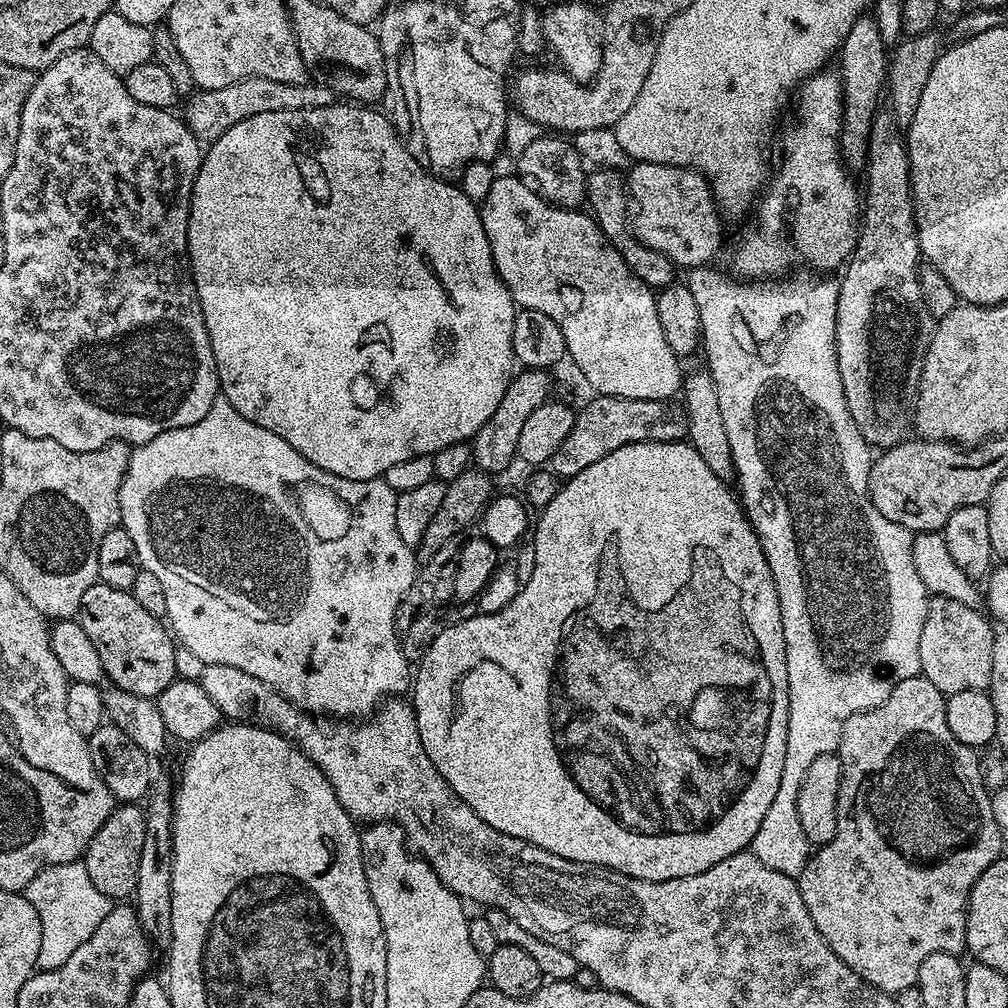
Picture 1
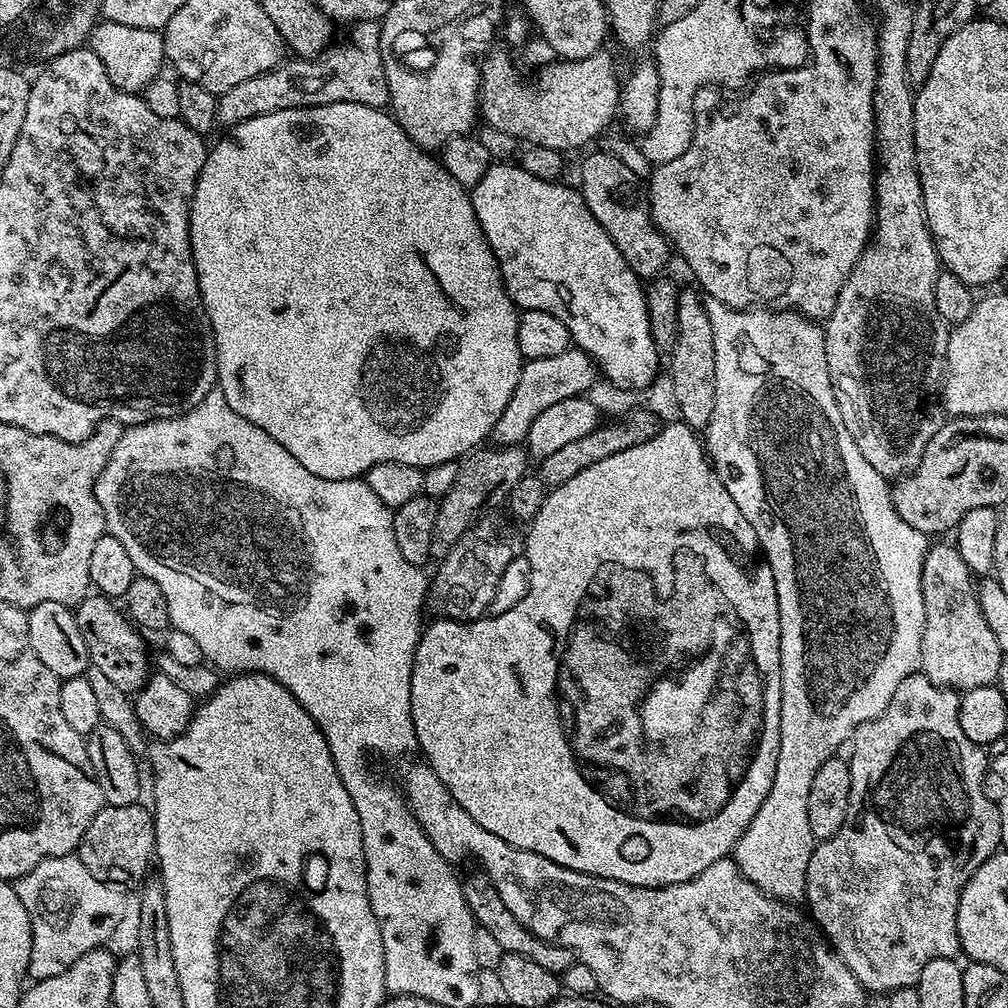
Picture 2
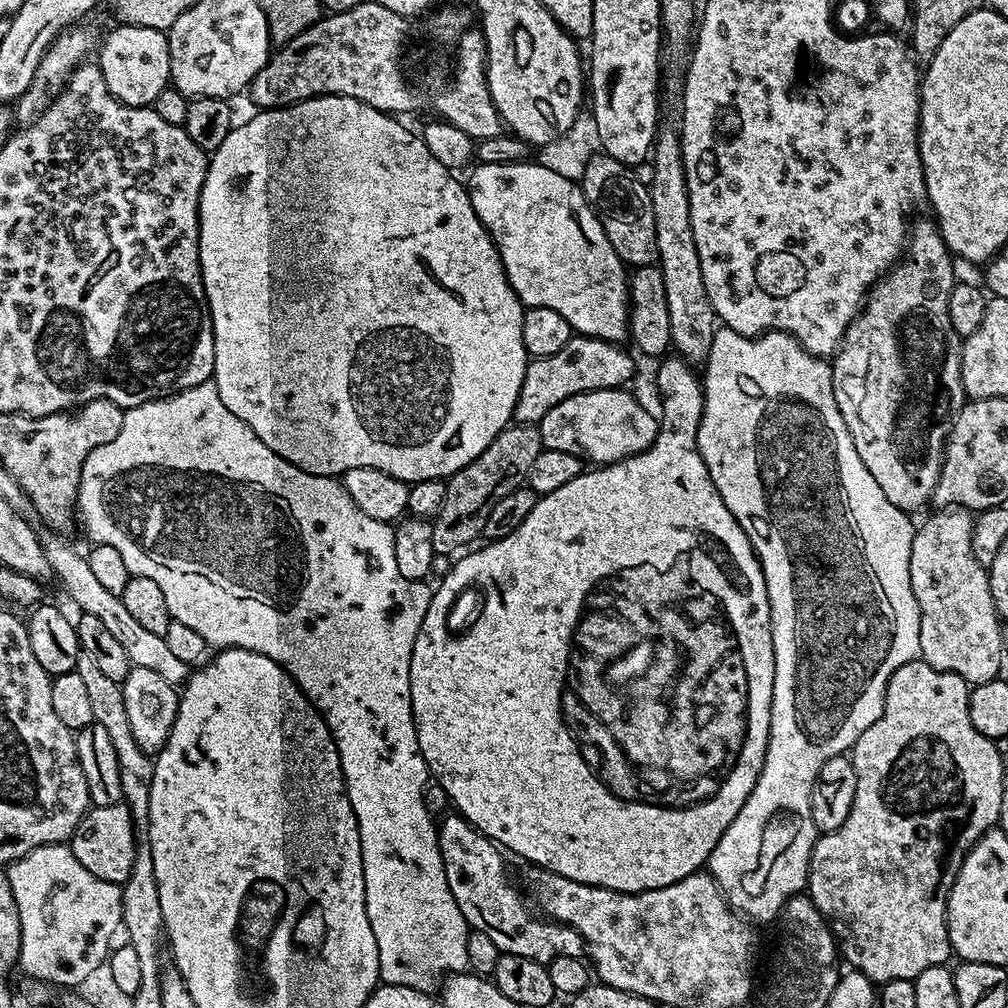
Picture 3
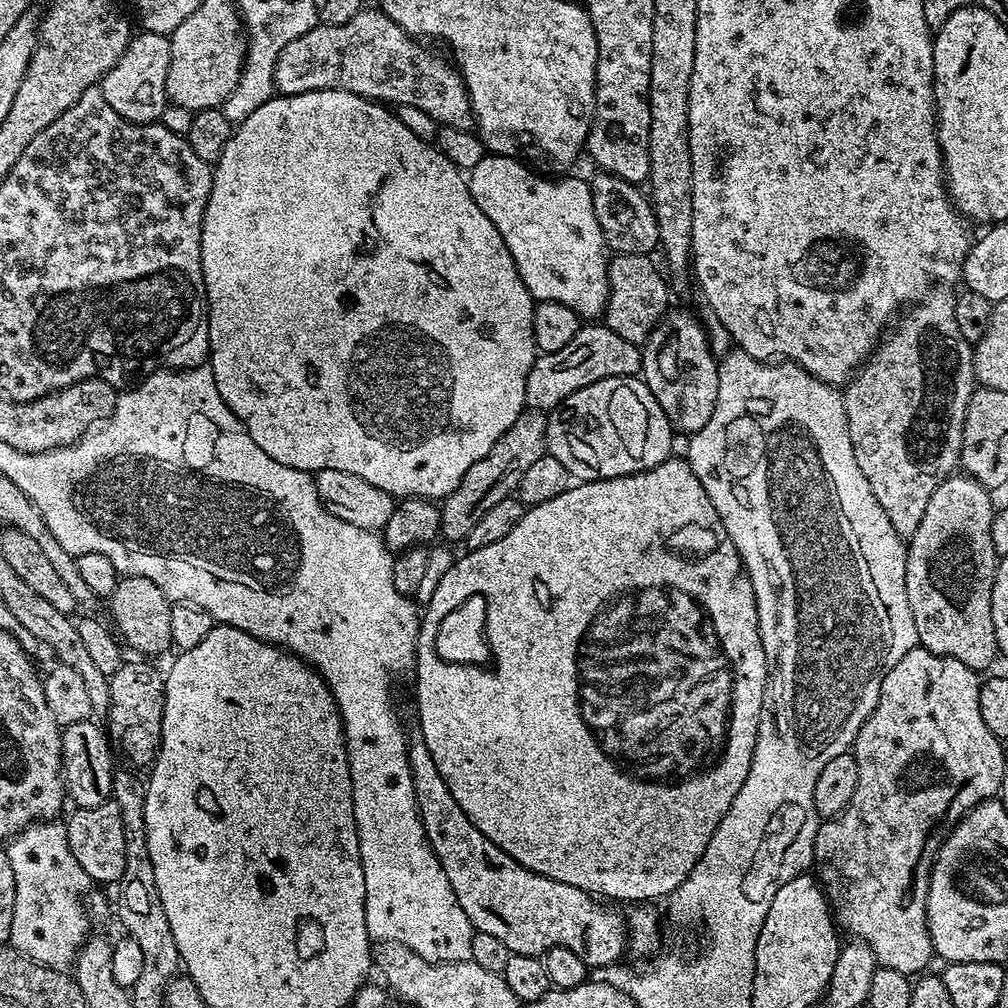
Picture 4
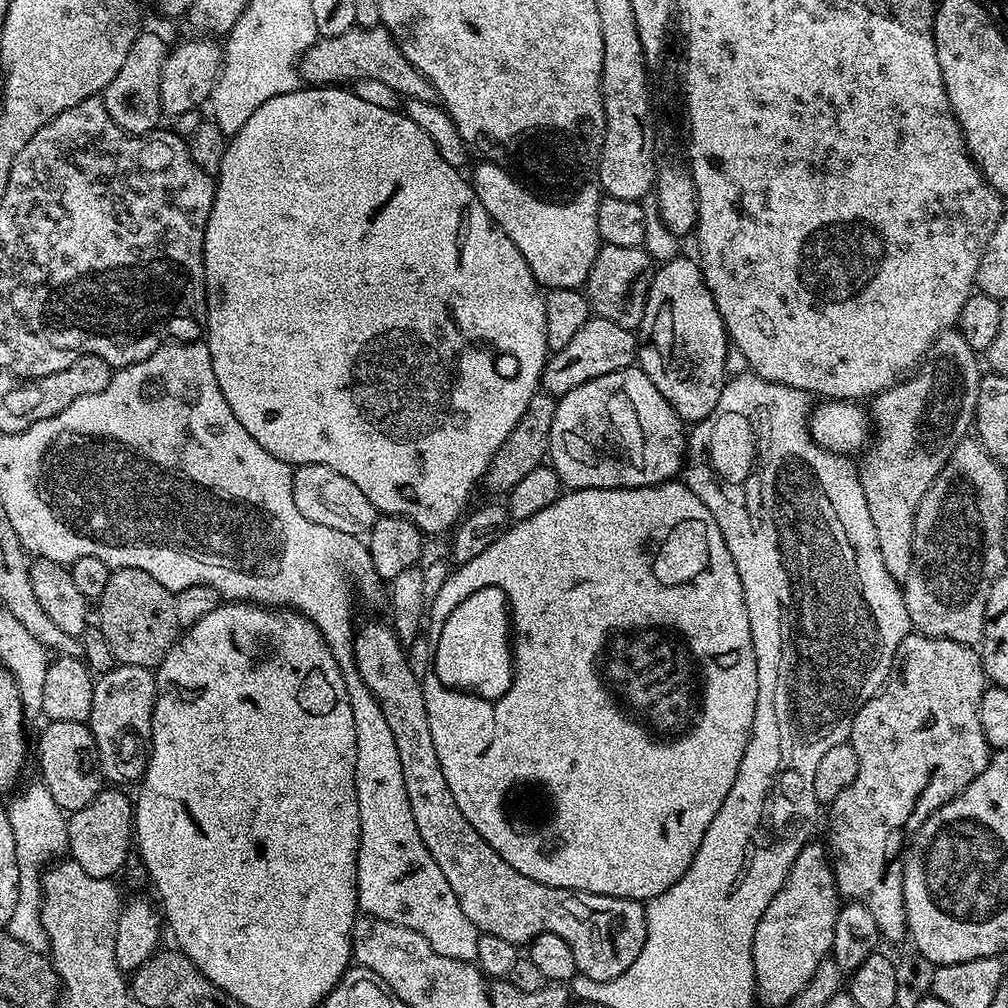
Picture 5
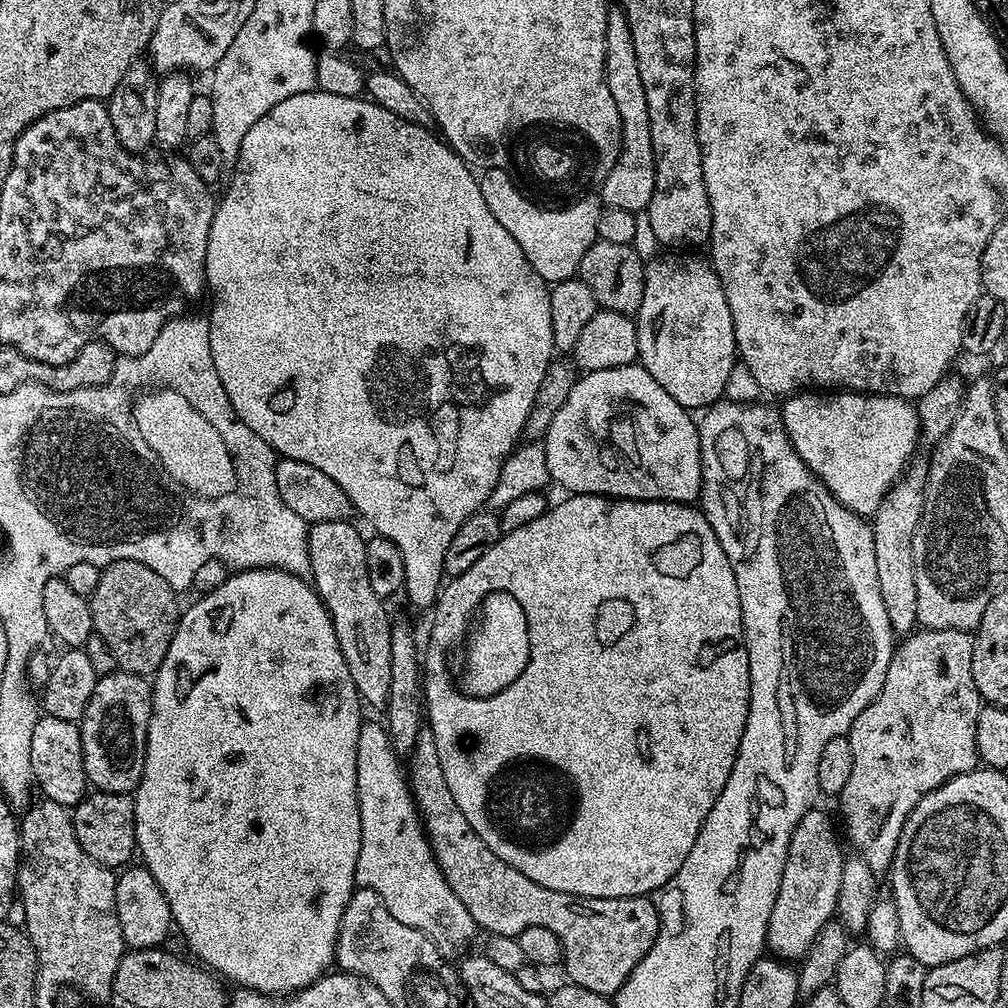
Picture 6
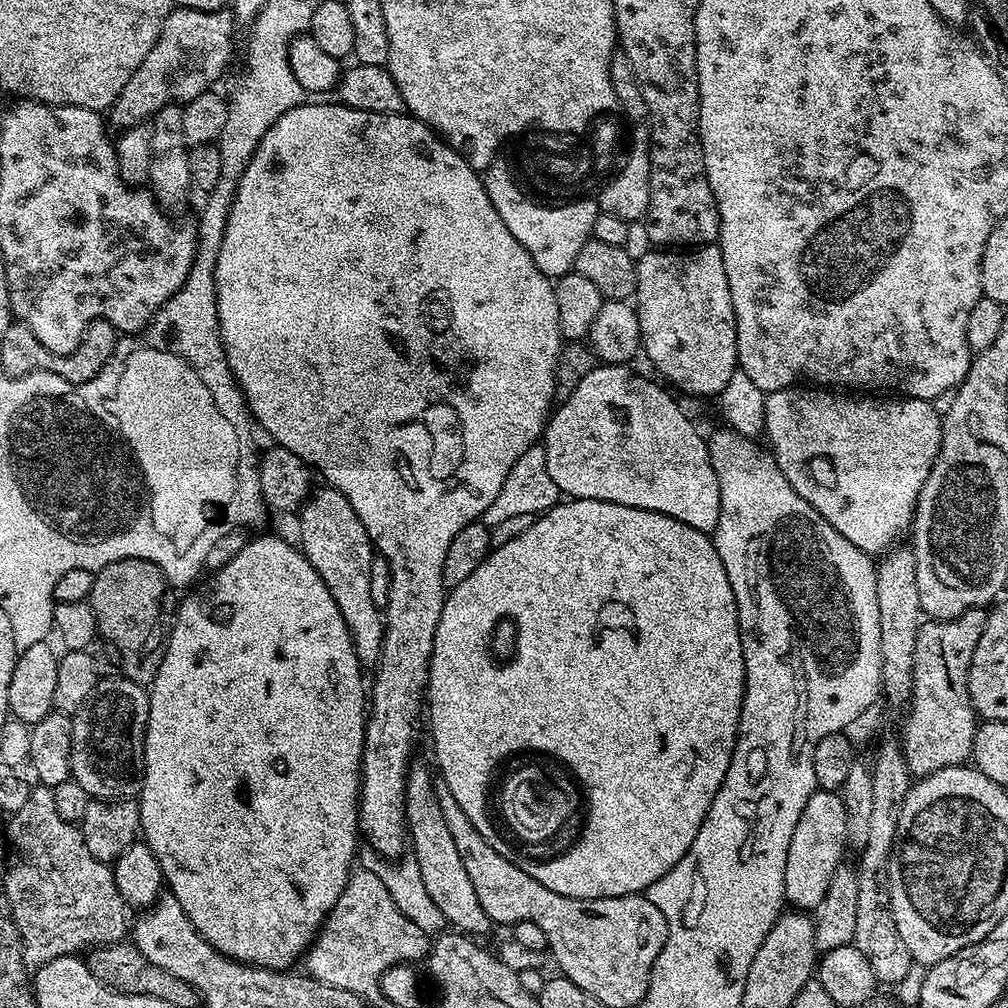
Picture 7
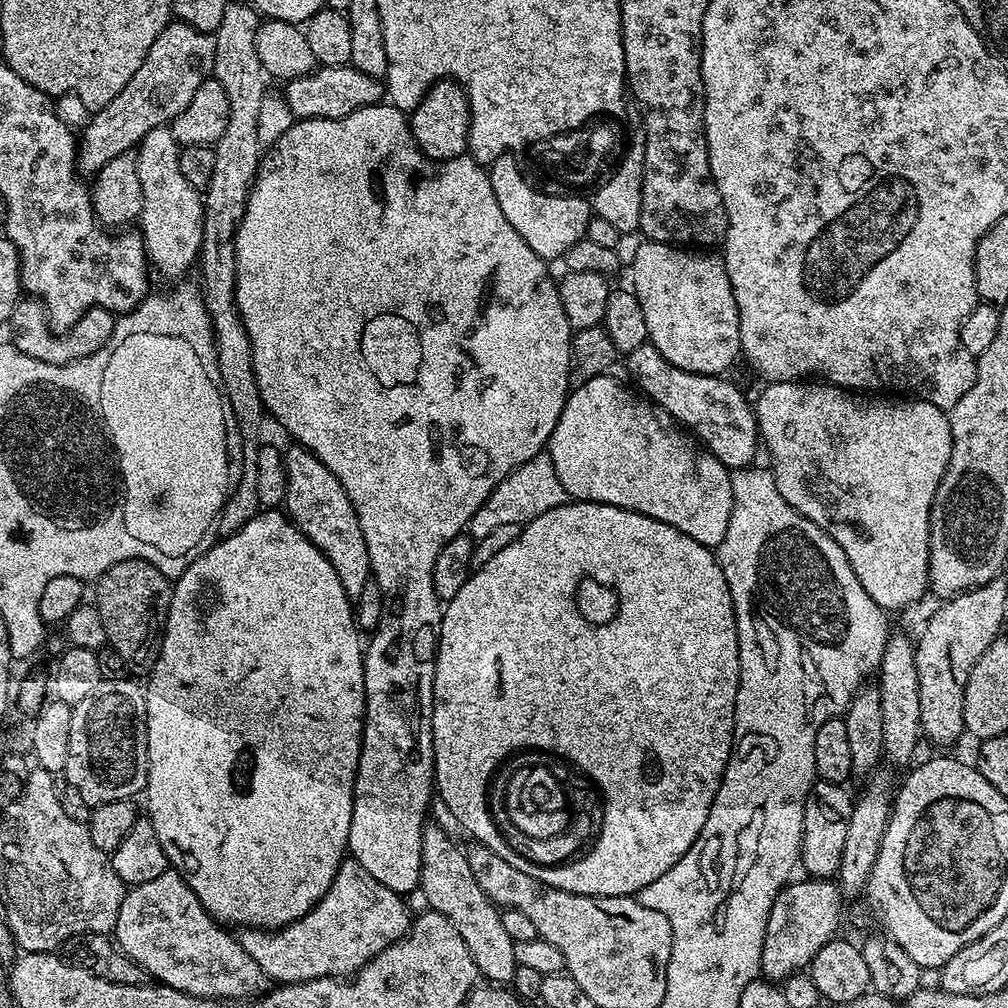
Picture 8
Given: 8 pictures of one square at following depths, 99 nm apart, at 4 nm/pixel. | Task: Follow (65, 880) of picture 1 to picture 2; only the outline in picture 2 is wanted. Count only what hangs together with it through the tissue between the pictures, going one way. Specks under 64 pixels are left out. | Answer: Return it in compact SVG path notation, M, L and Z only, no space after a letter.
M76 854L40 860L14 887L30 914L32 949L27 975L33 981L54 978L90 950L105 947L124 920L123 891L115 884L98 882Z

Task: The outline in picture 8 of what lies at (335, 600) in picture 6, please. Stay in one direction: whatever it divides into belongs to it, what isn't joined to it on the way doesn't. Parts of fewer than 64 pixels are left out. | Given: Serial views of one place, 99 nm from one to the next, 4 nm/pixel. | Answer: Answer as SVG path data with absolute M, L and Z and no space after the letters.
M292 446L289 452L283 453L286 478L286 494L283 507L289 520L296 529L334 566L334 574L338 574L338 582L342 582L342 590L346 590L349 598L362 594L366 582L372 575L370 566L370 550L366 550L366 538L362 538L362 526L358 522L358 514L346 494L342 490L342 482L326 470L326 466L309 448Z

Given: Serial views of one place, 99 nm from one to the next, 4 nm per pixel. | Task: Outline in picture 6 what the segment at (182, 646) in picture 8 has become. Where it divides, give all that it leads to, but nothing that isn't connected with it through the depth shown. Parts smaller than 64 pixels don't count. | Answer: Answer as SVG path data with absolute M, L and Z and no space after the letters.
M245 568L229 575L212 592L205 592L192 605L185 607L180 613L176 625L176 633L170 642L170 650L166 650L166 658L162 658L162 666L154 673L152 684L152 717L148 727L148 745L144 755L144 773L140 785L135 790L136 802L136 846L138 856L141 856L143 867L154 874L158 886L162 886L162 894L166 894L166 902L170 902L170 914L175 931L184 935L188 948L193 952L201 965L207 966L213 973L219 974L225 981L233 980L233 985L249 988L255 992L264 992L267 996L286 996L289 992L297 992L320 979L333 967L336 959L336 939L340 933L342 914L346 914L346 906L358 885L356 882L356 867L358 866L358 850L362 842L362 822L360 821L360 803L356 789L356 759L358 758L358 734L362 717L362 698L354 686L354 678L350 678L350 669L346 666L346 658L342 658L342 646L338 646L338 638L334 634L334 626L324 601L315 587L305 577L284 572L281 568Z

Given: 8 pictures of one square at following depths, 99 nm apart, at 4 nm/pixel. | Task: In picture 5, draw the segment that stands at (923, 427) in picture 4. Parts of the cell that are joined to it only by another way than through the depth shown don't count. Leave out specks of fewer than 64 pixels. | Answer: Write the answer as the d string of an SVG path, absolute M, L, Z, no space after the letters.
M945 330L933 342L931 350L911 375L890 386L885 392L871 397L870 420L874 425L874 439L867 449L869 452L864 460L864 469L861 467L858 475L862 494L866 494L870 519L874 521L874 534L878 534L878 550L882 550L886 570L890 570L898 582L904 581L910 574L918 506L938 478L942 466L946 466L950 454L954 454L961 440L969 435L973 427L982 375L976 360L979 360L977 352L958 330Z

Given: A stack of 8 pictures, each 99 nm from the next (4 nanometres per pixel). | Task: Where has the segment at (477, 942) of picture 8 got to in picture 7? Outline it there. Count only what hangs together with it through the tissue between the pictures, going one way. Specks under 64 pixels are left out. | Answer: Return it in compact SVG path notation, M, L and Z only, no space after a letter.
M413 758L408 762L408 777L404 791L404 822L406 836L410 841L410 856L422 874L426 894L430 894L434 906L442 910L445 921L461 933L480 938L483 932L493 931L494 925L486 910L482 910L474 886L470 886L466 866L458 855L458 849L454 847L454 838L450 835L450 829L446 827L446 818L443 817L442 806L438 803L434 772L430 764L429 768L427 762L419 758Z

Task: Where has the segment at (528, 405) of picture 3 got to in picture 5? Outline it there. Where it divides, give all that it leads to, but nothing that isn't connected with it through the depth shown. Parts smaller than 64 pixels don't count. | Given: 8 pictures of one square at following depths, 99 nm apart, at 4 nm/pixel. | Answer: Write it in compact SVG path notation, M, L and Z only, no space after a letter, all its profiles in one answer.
M593 315L574 334L574 339L566 347L551 353L544 363L544 372L540 375L543 391L554 397L565 396L570 390L582 386L582 382L590 382L594 378L602 378L602 374L614 374L614 370L631 368L638 360L638 336L633 329L618 326L618 322L610 322L606 318Z

